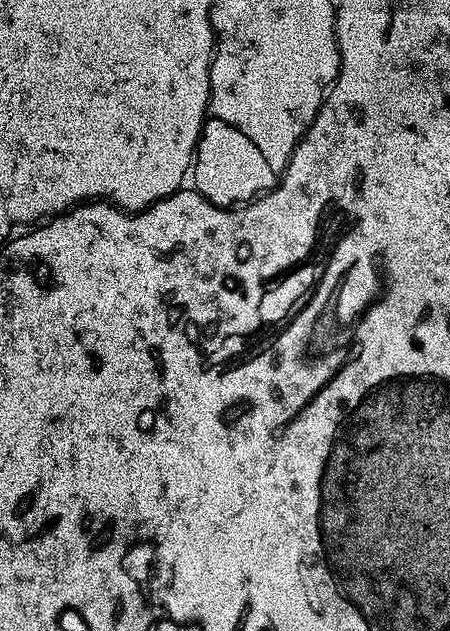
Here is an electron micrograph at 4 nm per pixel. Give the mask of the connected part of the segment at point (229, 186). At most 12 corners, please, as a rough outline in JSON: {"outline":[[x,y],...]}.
{"outline":[[228,118],[218,126],[212,160],[197,158],[203,190],[222,208],[251,201],[279,180],[252,137]]}

